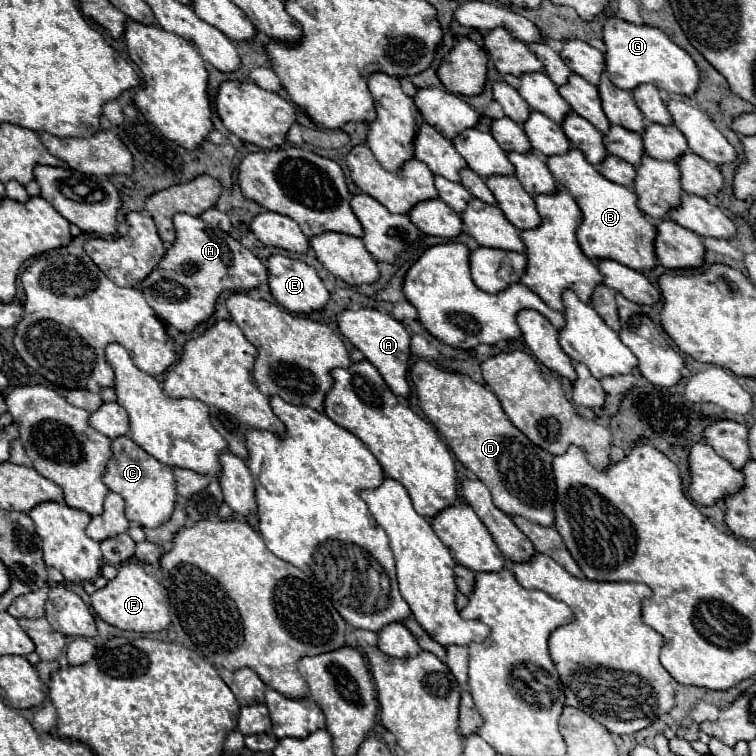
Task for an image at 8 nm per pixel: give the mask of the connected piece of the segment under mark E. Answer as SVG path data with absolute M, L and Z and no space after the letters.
M273 254L267 258L267 270L267 282L273 298L289 312L309 314L323 308L329 300L329 292L321 278L305 262L291 260L283 254Z

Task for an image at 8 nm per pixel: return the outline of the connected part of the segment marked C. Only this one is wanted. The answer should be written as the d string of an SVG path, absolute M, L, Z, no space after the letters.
M119 436L111 442L111 458L107 462L107 468L103 472L103 482L107 484L107 488L111 492L117 492L123 500L125 500L125 516L131 520L131 522L137 522L139 526L143 528L157 528L161 526L163 522L169 520L171 512L173 512L173 506L175 506L175 478L173 478L173 472L169 466L163 466L159 460L155 460L151 454L147 454L141 446L137 446L129 436Z

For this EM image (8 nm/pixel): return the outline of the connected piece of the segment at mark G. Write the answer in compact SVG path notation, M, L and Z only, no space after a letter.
M611 16L611 18L605 20L605 26L603 26L603 42L607 46L607 50L605 50L605 70L611 78L611 82L615 82L615 86L619 86L623 90L633 90L639 84L653 84L653 86L663 88L667 92L691 96L699 86L699 68L693 62L693 58L683 48L673 44L669 40L669 36L665 32L661 32L659 28L653 28L653 26L647 26L647 24L637 26L637 24L625 22L617 16Z

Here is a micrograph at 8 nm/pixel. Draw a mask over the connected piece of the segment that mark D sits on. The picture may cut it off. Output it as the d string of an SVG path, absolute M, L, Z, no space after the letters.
M429 360L413 362L409 378L415 386L421 410L441 432L457 460L489 488L493 504L505 514L519 514L531 522L553 526L553 456L511 424L497 396L467 374L443 370Z

